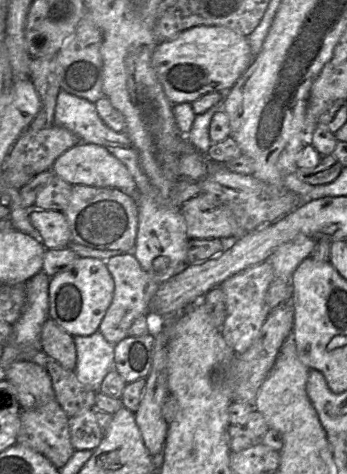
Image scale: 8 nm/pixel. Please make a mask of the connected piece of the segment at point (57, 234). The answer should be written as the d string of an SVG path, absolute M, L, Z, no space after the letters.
M31 208L30 220L42 237L46 249L65 248L71 245L72 232L63 212Z

